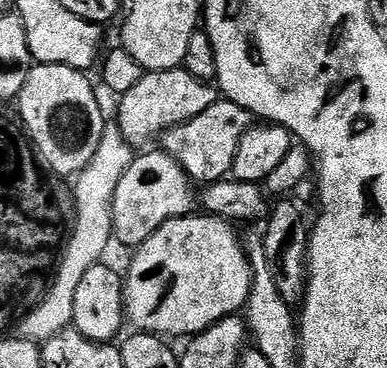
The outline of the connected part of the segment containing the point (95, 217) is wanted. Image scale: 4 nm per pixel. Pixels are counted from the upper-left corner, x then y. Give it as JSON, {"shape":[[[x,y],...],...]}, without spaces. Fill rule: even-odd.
{"shape":[[[107,125],[100,137],[100,145],[96,145],[96,153],[84,170],[79,171],[72,183],[72,202],[74,205],[74,222],[70,238],[64,244],[64,250],[49,284],[50,292],[42,299],[42,304],[35,311],[26,315],[26,320],[19,325],[17,334],[30,342],[41,344],[56,333],[67,330],[73,324],[72,304],[76,297],[76,289],[84,273],[92,269],[92,265],[103,262],[106,250],[112,244],[114,222],[112,221],[112,201],[116,193],[116,185],[120,185],[120,177],[128,173],[132,161],[136,158],[135,148],[124,141],[124,133],[120,133],[117,125]]]}

